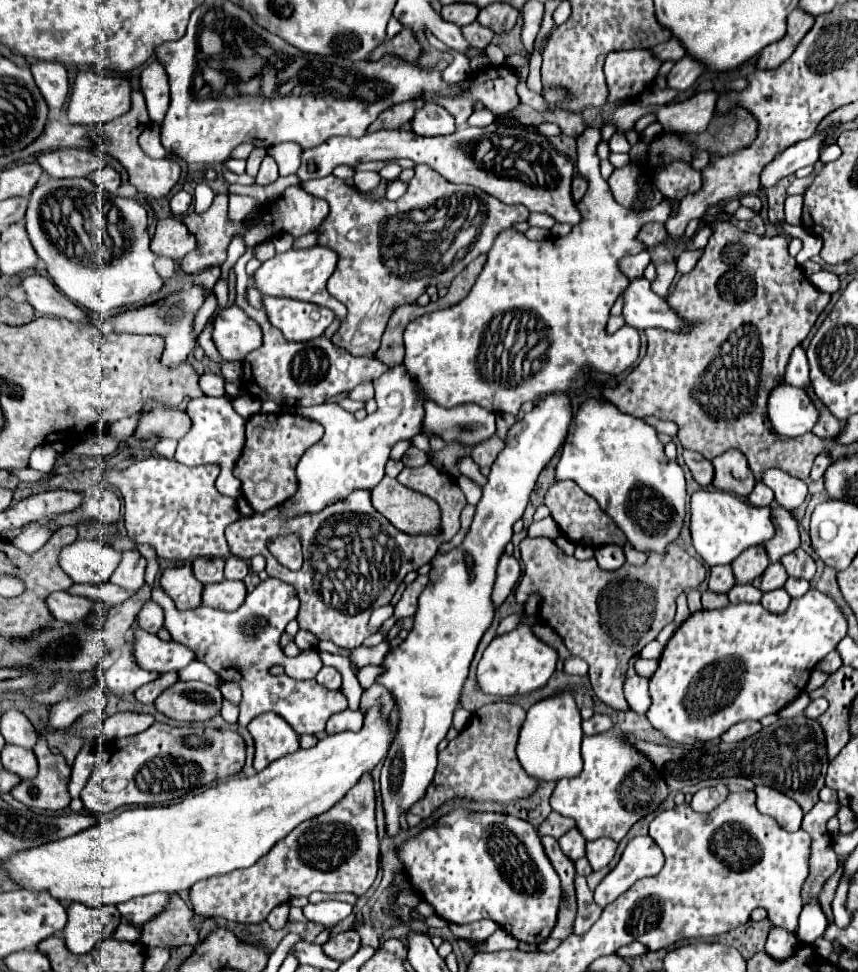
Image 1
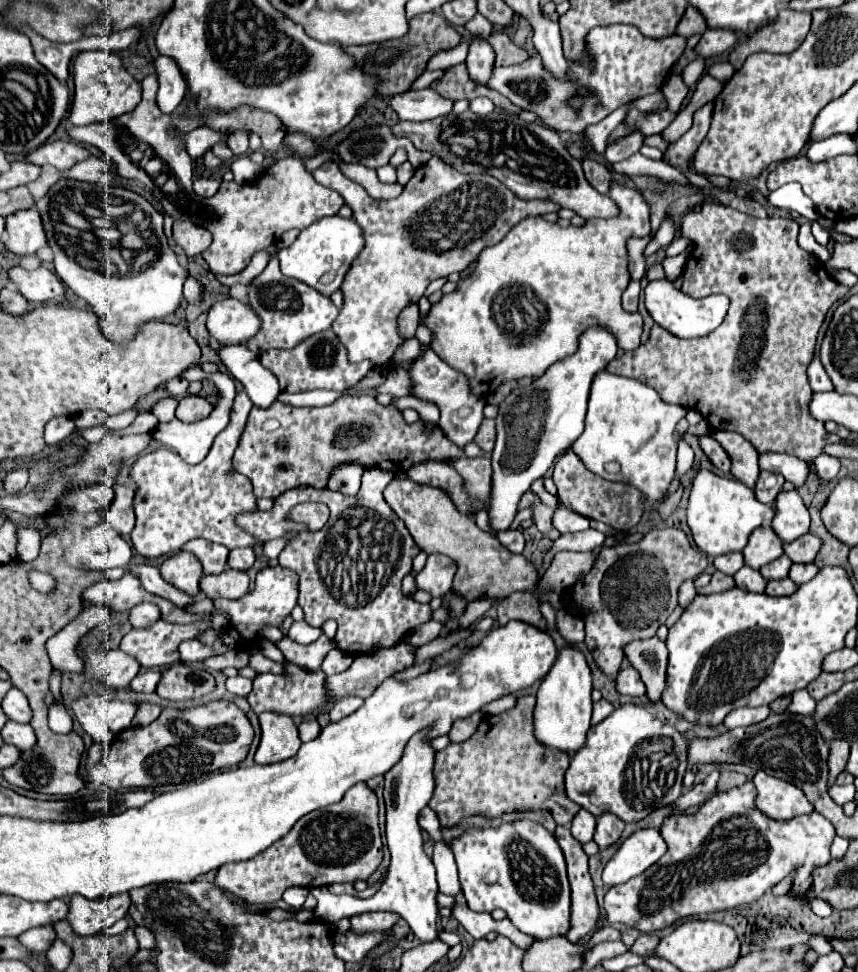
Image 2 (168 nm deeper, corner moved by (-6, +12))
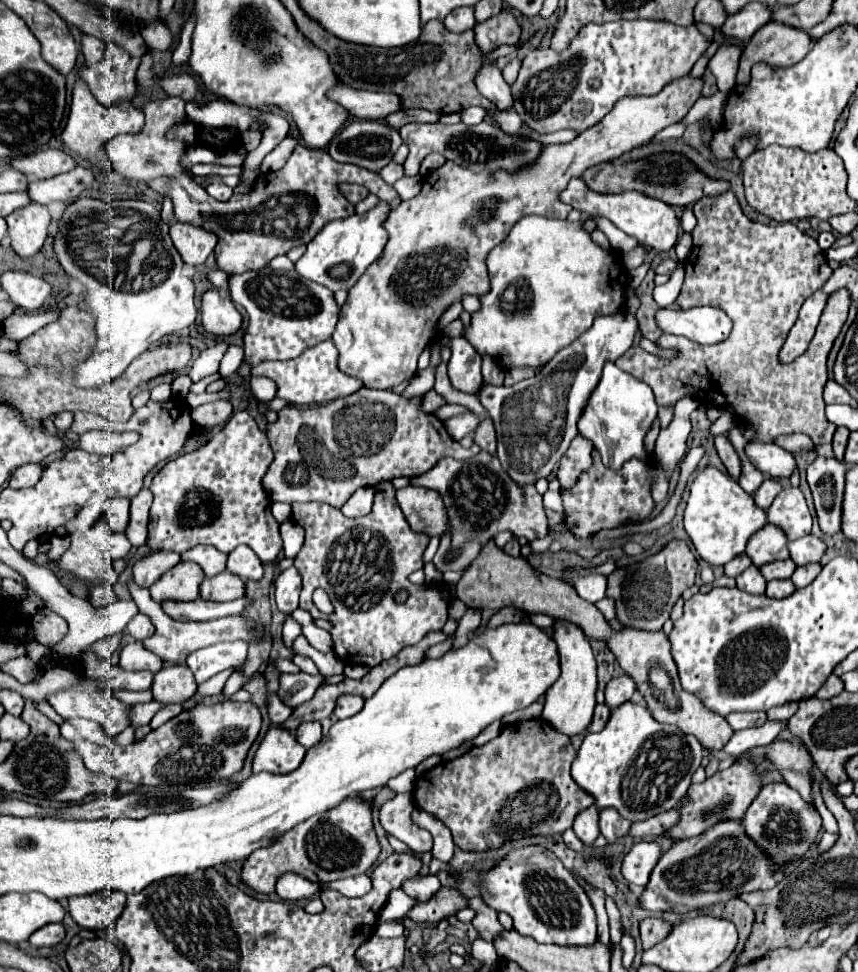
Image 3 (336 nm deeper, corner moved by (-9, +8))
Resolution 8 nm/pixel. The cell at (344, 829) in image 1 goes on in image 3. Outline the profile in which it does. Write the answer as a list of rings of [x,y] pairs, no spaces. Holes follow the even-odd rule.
[[[352,796],[350,800],[338,804],[338,808],[304,820],[298,824],[298,828],[286,832],[286,836],[282,836],[274,848],[260,848],[258,852],[252,852],[242,866],[240,878],[248,888],[262,894],[274,894],[278,878],[286,872],[294,872],[314,884],[324,886],[340,878],[366,874],[378,860],[378,854],[380,844],[372,824],[370,804],[358,796]]]

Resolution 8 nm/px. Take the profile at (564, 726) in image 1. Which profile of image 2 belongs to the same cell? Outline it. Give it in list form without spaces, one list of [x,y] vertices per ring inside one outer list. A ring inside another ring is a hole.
[[[571,644],[563,646],[537,692],[535,736],[543,746],[577,752],[585,744],[585,734],[591,724],[591,688],[591,670],[583,652]]]

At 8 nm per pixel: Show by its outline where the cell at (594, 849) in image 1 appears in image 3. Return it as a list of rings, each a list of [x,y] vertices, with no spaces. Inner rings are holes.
[[[604,808],[600,810],[600,834],[606,838],[606,842],[614,842],[630,830],[630,822],[622,818],[614,808]]]

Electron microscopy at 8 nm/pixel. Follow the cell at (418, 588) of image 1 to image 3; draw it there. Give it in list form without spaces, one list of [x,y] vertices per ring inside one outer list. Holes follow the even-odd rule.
[[[480,452],[470,460],[440,460],[430,472],[414,476],[410,482],[414,486],[438,490],[444,498],[454,530],[440,540],[438,552],[432,560],[436,570],[442,574],[448,570],[464,570],[478,556],[480,546],[502,530],[512,530],[516,538],[524,536],[530,542],[548,534],[548,518],[542,506],[542,496],[534,486],[524,490],[518,488],[500,468],[498,458],[492,454]]]

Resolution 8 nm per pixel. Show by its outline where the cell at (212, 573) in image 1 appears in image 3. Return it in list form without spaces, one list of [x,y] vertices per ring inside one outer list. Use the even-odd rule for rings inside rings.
[[[194,546],[180,554],[180,558],[200,564],[206,576],[216,576],[226,570],[226,554],[218,552],[214,546]]]

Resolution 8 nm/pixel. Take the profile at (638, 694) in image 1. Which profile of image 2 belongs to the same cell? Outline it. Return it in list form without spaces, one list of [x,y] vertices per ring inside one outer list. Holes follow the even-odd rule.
[[[635,668],[619,670],[615,676],[615,690],[625,696],[645,696],[645,684],[641,682],[641,676]]]

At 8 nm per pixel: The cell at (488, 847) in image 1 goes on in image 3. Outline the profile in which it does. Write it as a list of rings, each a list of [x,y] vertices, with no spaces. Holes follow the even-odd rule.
[[[530,844],[516,848],[494,868],[478,872],[478,890],[484,904],[496,912],[510,914],[514,930],[522,936],[532,936],[536,942],[582,946],[598,940],[594,908],[586,892],[556,854],[544,846]]]

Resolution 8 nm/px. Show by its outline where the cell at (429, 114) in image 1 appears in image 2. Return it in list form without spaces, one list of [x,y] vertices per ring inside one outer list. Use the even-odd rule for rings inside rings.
[[[431,88],[395,94],[387,100],[387,106],[397,112],[399,120],[411,120],[411,122],[433,120],[433,118],[445,116],[453,110],[453,102],[439,96]]]

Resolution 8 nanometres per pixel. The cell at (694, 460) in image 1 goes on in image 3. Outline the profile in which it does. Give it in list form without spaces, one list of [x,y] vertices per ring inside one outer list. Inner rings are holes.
[[[716,436],[716,438],[714,438],[714,446],[716,446],[716,452],[718,452],[722,464],[726,466],[728,474],[730,474],[734,480],[738,480],[738,476],[740,476],[740,458],[738,458],[738,454],[734,452],[732,444],[728,442],[728,438],[726,438],[726,436]]]

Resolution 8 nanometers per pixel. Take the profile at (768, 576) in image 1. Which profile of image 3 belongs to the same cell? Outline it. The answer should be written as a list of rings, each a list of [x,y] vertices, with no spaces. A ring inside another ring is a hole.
[[[788,558],[788,560],[776,560],[770,564],[764,564],[760,568],[760,572],[766,580],[782,580],[782,578],[790,578],[794,568],[796,568],[796,564]]]

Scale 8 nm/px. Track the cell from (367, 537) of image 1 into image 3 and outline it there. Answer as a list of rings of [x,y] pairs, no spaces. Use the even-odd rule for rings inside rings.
[[[382,482],[374,486],[374,506],[368,516],[362,518],[348,518],[338,508],[330,508],[330,504],[318,504],[318,502],[294,502],[292,504],[292,520],[298,522],[306,530],[306,542],[298,556],[294,558],[294,566],[298,568],[302,576],[302,592],[300,592],[300,608],[308,610],[312,618],[326,618],[334,624],[330,630],[334,640],[334,652],[344,664],[380,664],[382,660],[388,660],[390,656],[396,656],[402,648],[418,644],[428,632],[442,630],[442,626],[448,620],[448,604],[442,600],[442,594],[428,594],[430,588],[438,588],[439,585],[416,586],[410,584],[408,576],[414,570],[422,568],[422,552],[428,546],[428,536],[416,534],[410,530],[402,510],[398,508],[398,502],[394,498],[396,488],[392,482]],[[316,588],[326,590],[326,594],[332,600],[334,612],[322,614],[314,602],[312,592]],[[404,590],[408,594],[408,600],[398,604],[396,594]]]

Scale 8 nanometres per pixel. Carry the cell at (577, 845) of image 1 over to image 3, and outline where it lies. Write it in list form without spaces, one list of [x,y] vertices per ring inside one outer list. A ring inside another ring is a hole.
[[[590,806],[586,810],[582,810],[576,820],[574,820],[574,832],[576,836],[586,844],[586,846],[592,846],[592,842],[598,838],[600,830],[598,830],[598,808]]]

